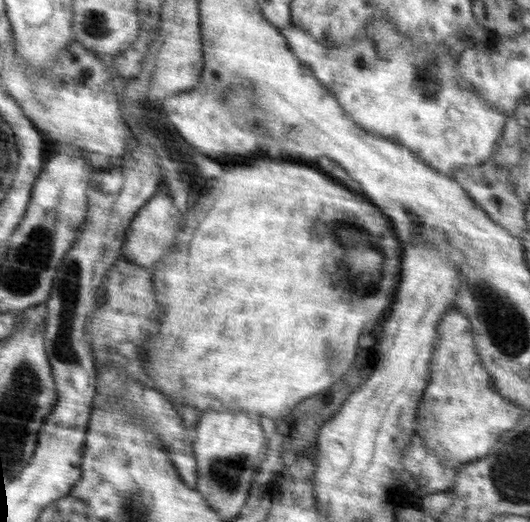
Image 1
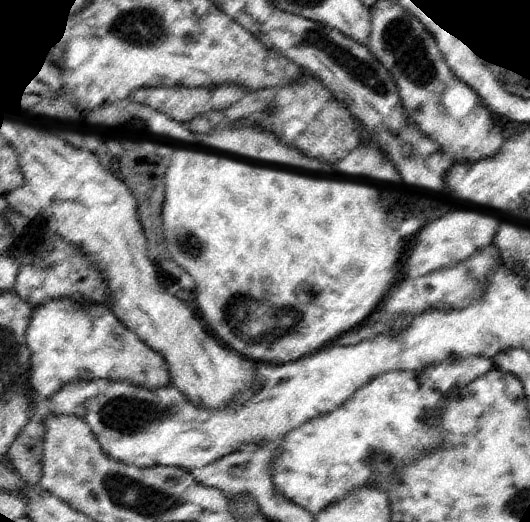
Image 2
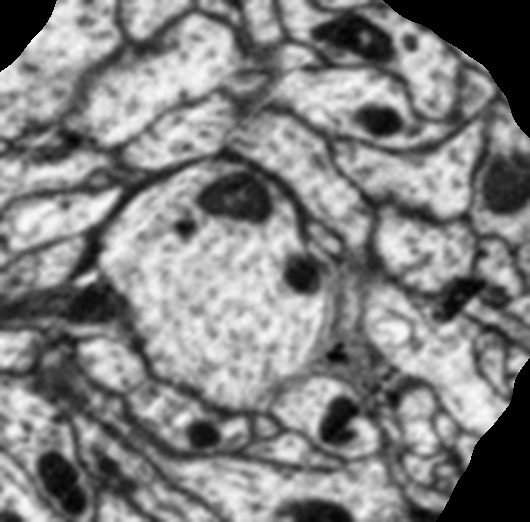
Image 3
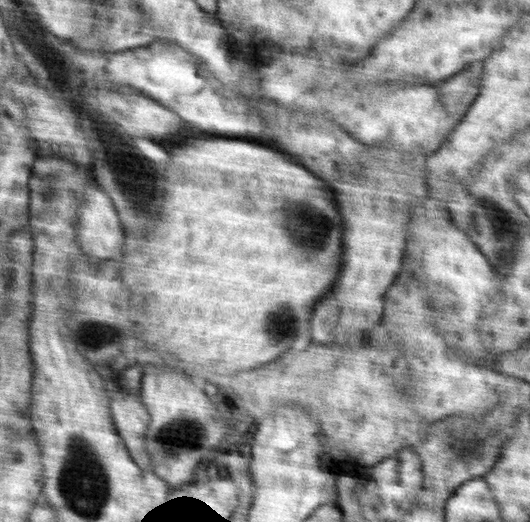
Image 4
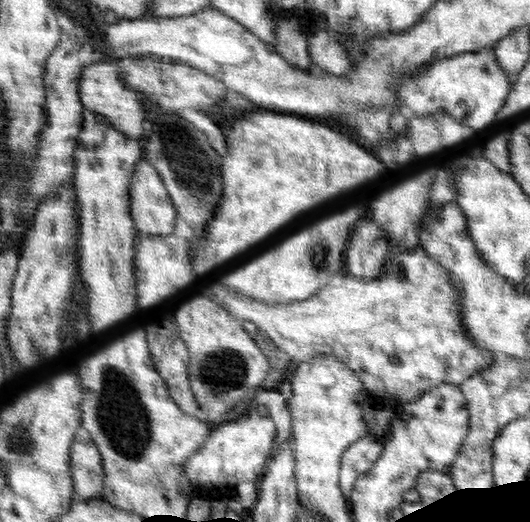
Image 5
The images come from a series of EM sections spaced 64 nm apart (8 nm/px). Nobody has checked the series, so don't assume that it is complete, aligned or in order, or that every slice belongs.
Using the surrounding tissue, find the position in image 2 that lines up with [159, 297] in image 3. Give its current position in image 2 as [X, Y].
[330, 217]

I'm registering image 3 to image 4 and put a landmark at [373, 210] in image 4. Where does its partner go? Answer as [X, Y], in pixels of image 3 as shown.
[262, 129]

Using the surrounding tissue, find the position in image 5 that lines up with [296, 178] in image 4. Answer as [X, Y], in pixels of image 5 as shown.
[351, 159]

